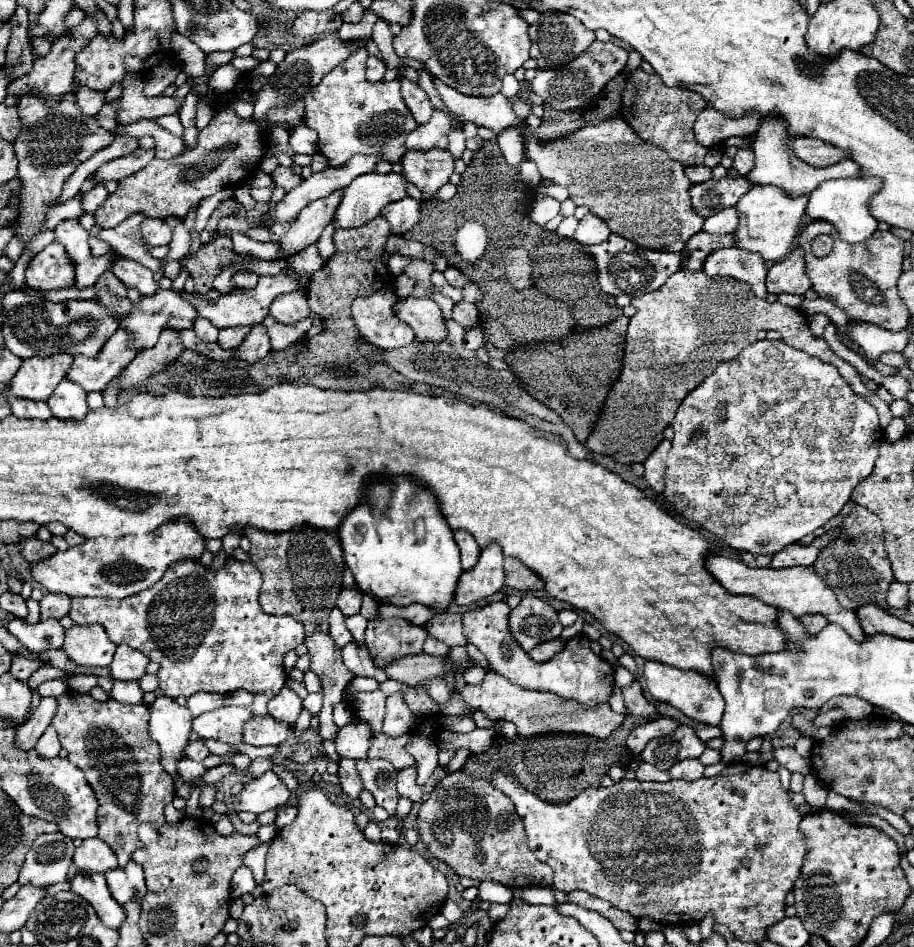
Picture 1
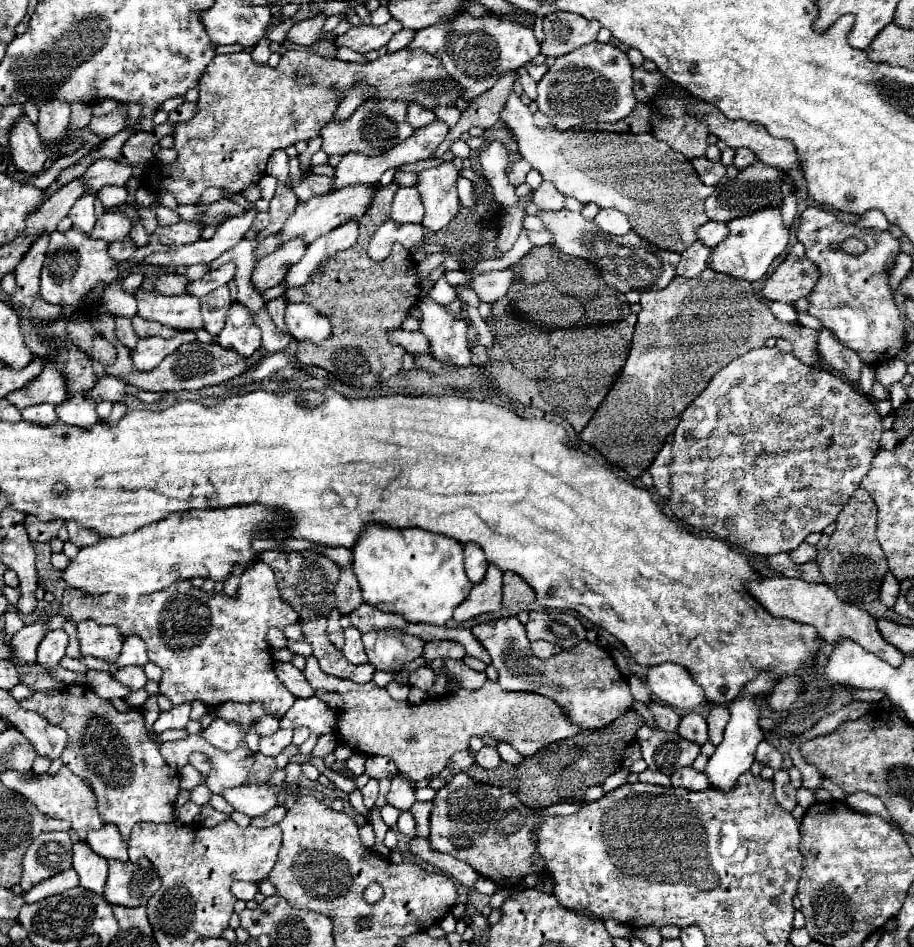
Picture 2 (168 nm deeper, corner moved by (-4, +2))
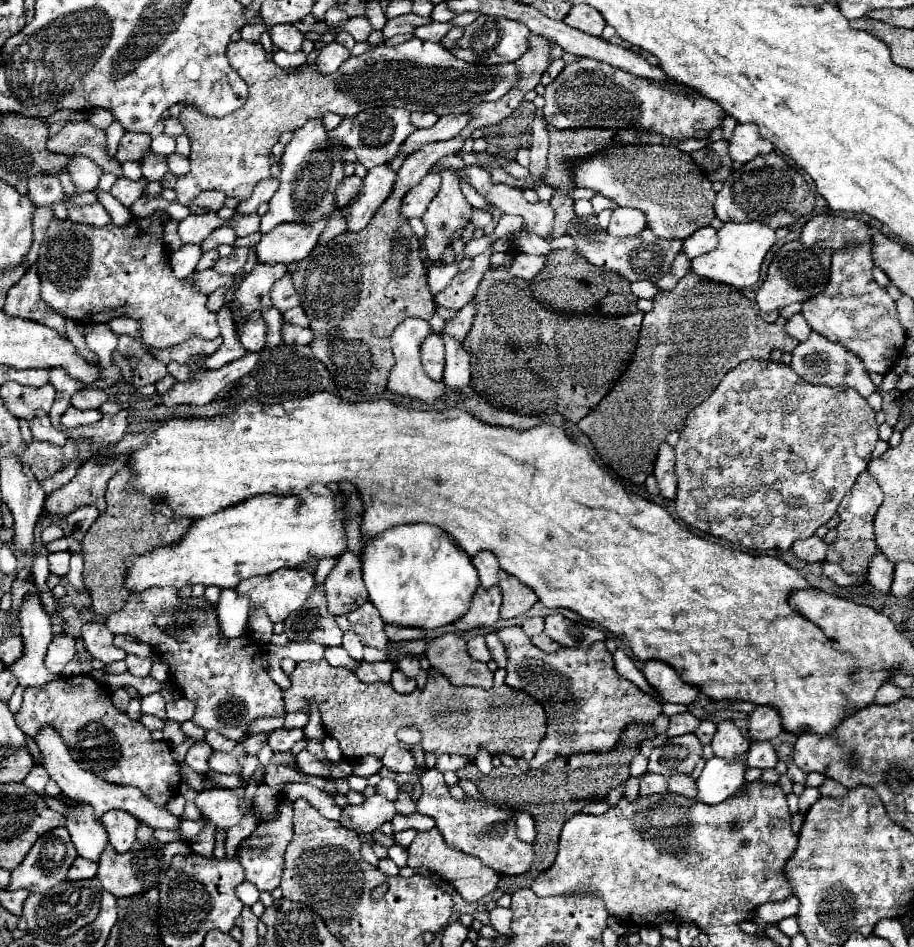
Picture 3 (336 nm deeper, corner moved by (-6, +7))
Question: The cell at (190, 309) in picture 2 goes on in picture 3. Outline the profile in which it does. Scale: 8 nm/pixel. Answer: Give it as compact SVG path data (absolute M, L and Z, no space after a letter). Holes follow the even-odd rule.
M159 209L149 217L131 217L127 225L117 227L113 223L105 227L81 225L69 219L51 219L45 239L41 243L37 275L41 279L41 297L57 313L79 323L109 323L115 317L131 317L141 321L141 335L153 349L173 347L193 335L203 339L215 339L219 335L215 313L205 307L207 295L193 287L193 275L177 279L171 271L167 247L163 241L167 217Z

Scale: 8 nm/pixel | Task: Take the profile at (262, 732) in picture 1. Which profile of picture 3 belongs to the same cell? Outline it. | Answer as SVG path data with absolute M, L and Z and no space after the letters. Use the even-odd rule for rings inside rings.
M277 729L269 733L269 745L273 751L291 751L291 747L303 737L301 729Z

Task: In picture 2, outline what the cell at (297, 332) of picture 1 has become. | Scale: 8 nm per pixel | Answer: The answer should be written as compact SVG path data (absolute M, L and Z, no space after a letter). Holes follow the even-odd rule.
M283 296L267 302L267 310L271 314L271 320L275 322L275 326L281 330L281 332L287 332L287 326L283 322L283 312L285 312L285 306L287 306L287 300Z

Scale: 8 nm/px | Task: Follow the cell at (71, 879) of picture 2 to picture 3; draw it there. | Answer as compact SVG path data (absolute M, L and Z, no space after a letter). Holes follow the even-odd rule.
M77 857L73 867L69 869L69 879L91 879L97 875L97 863L89 861L89 859L83 859L83 857Z

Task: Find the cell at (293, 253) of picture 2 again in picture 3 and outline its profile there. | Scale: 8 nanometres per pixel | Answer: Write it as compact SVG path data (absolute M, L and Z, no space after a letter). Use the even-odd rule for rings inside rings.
M257 263L255 269L241 281L239 289L235 291L235 297L231 301L233 321L237 325L237 337L239 327L245 323L247 315L253 311L261 311L261 307L271 307L269 291L277 279L281 279L287 273L285 265L261 265Z

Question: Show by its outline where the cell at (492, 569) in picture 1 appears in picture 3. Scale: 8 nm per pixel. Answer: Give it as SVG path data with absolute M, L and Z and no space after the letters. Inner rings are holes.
M479 587L473 597L471 609L467 611L467 615L455 621L455 627L459 631L471 631L475 627L493 627L499 619L499 609L501 609L499 587L491 587L491 589Z

